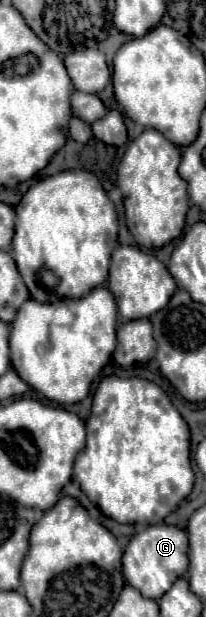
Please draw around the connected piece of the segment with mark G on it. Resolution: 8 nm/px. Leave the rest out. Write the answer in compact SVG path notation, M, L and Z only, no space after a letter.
M155 524L135 534L123 552L125 582L137 588L147 598L159 598L187 570L187 534L177 526Z

